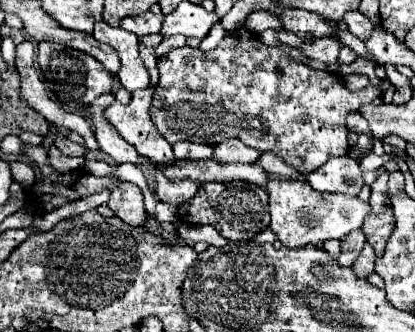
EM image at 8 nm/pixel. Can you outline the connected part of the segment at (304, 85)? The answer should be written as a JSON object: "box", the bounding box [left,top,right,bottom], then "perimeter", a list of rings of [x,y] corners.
{"box":[151,31,391,175],"perimeter":[[[231,31],[223,37],[217,49],[203,53],[201,49],[181,47],[173,49],[167,57],[157,61],[159,83],[155,87],[151,119],[159,133],[169,141],[191,141],[211,145],[229,137],[241,139],[245,145],[265,153],[273,151],[289,165],[309,175],[321,167],[329,157],[347,155],[347,125],[345,117],[351,111],[359,111],[361,105],[373,103],[381,91],[387,91],[391,81],[383,79],[381,85],[367,85],[361,91],[349,91],[343,81],[329,71],[315,71],[301,63],[295,63],[279,47],[267,47],[253,31]]]}

